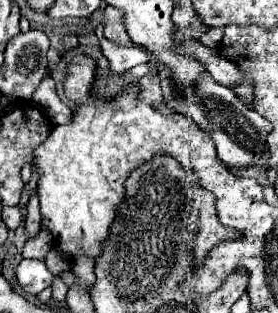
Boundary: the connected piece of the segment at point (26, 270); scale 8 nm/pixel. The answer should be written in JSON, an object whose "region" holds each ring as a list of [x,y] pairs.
{"region":[[[23,259],[17,265],[17,281],[29,295],[39,295],[45,287],[51,285],[51,279],[53,275],[41,259]]]}

